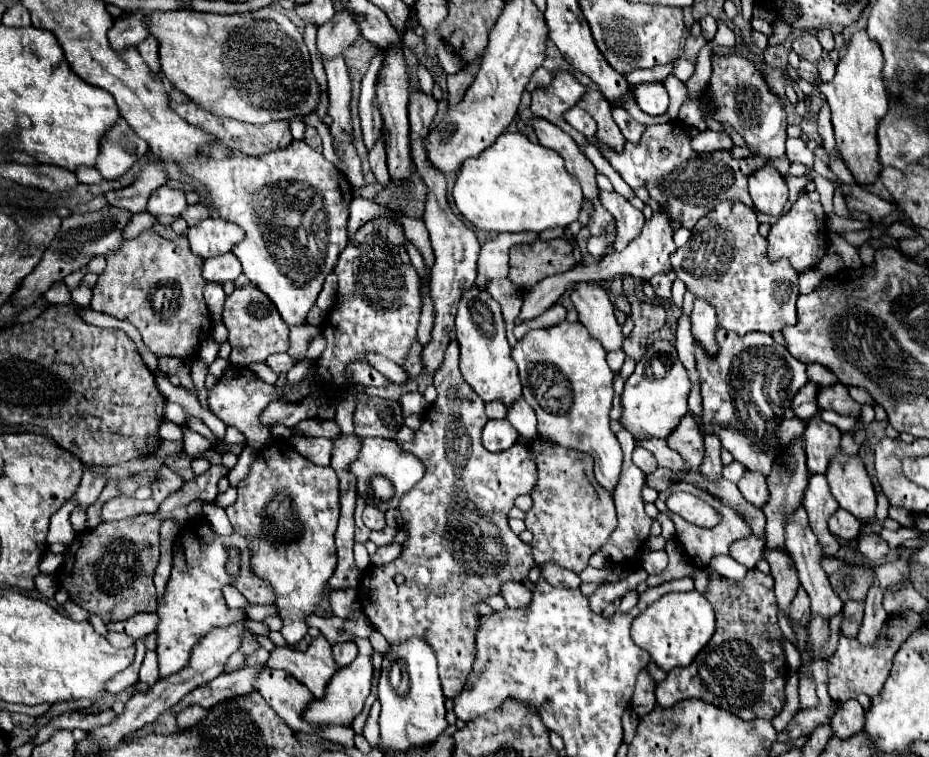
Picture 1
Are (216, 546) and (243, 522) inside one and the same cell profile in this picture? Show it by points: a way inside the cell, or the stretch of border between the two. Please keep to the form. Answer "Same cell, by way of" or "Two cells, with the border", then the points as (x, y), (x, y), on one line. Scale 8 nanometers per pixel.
Two cells, with the border (234, 533), (240, 534), (240, 537), (245, 538), (245, 540), (247, 541), (248, 549), (251, 553), (251, 572), (254, 577), (260, 578), (260, 581)

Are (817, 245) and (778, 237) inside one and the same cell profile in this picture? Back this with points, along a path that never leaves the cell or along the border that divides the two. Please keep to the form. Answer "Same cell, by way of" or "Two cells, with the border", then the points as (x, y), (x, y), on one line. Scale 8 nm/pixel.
Same cell, by way of (779, 243)

